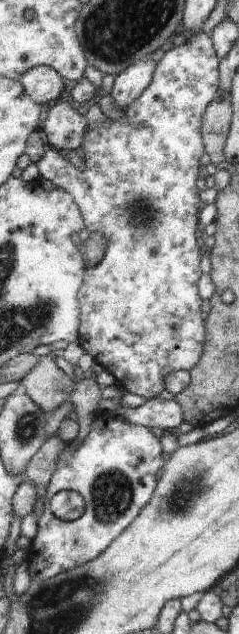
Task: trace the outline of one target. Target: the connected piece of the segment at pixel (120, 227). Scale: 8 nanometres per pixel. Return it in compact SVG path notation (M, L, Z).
M204 32L194 35L190 41L181 46L176 46L164 54L157 63L150 85L130 107L126 107L126 111L123 111L123 119L120 119L120 121L102 121L98 125L87 124L86 137L84 137L84 145L82 145L80 152L86 163L84 171L80 171L78 167L72 165L72 161L66 159L60 153L59 148L53 146L44 155L42 161L37 163L45 180L50 179L57 187L66 189L82 207L82 213L84 213L86 219L86 229L90 232L102 233L108 241L104 257L94 267L90 267L86 271L85 286L82 287L80 293L82 325L79 342L94 361L103 365L105 371L115 377L117 385L122 387L124 392L129 391L147 400L156 398L156 395L162 389L165 389L164 383L167 374L174 373L174 371L190 371L192 367L196 367L200 357L202 357L202 351L204 351L205 320L201 317L202 299L198 287L198 281L202 277L200 261L202 261L203 254L200 253L200 240L194 234L196 229L201 226L198 215L203 205L200 197L198 197L199 189L196 186L196 181L198 181L198 175L200 175L200 157L205 153L201 135L202 117L204 117L206 107L210 105L210 101L214 99L214 94L218 91L219 60L210 36Z

